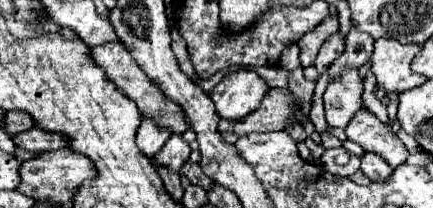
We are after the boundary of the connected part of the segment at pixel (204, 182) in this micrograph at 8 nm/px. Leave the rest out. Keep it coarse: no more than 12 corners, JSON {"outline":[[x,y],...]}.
{"outline":[[191,161],[183,165],[185,175],[193,185],[209,189],[213,185],[211,177]]}

